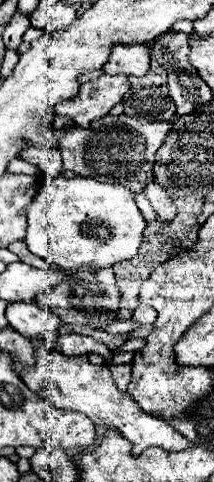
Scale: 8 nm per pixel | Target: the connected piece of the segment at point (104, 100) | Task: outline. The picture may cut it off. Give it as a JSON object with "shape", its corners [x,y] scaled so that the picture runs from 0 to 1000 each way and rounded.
{"shape":[[[481,151],[472,160],[388,172],[360,201],[276,214],[257,234],[285,243],[322,243],[332,251],[350,251],[350,259],[397,268],[425,251],[500,239],[509,226],[575,205],[593,185],[603,168],[584,156],[519,160]]]}

